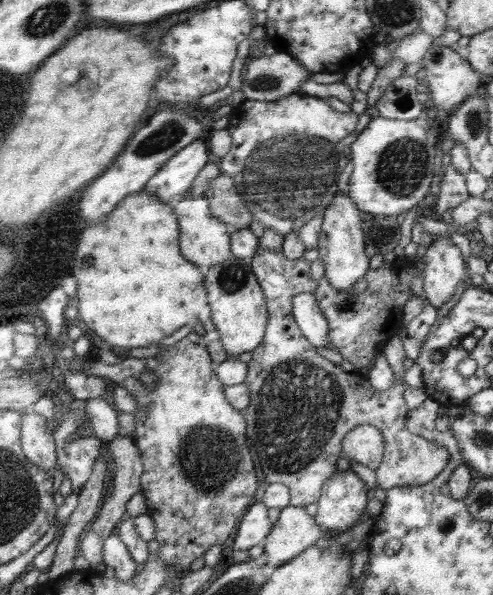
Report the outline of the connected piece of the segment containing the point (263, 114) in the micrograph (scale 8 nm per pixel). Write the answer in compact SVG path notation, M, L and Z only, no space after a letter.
M294 92L289 96L284 96L275 102L258 102L258 100L246 100L237 109L231 112L231 122L228 127L229 132L234 138L234 146L228 156L222 159L220 170L222 174L230 174L239 188L239 194L243 197L244 203L252 212L254 212L255 220L260 221L266 229L272 228L276 232L280 232L282 236L290 234L290 232L298 232L304 224L310 223L316 215L323 214L333 204L336 196L344 193L344 188L348 189L349 176L352 175L352 155L348 145L344 145L344 138L355 131L359 114L350 110L348 112L340 112L331 108L326 100L318 97L309 96L304 92Z

